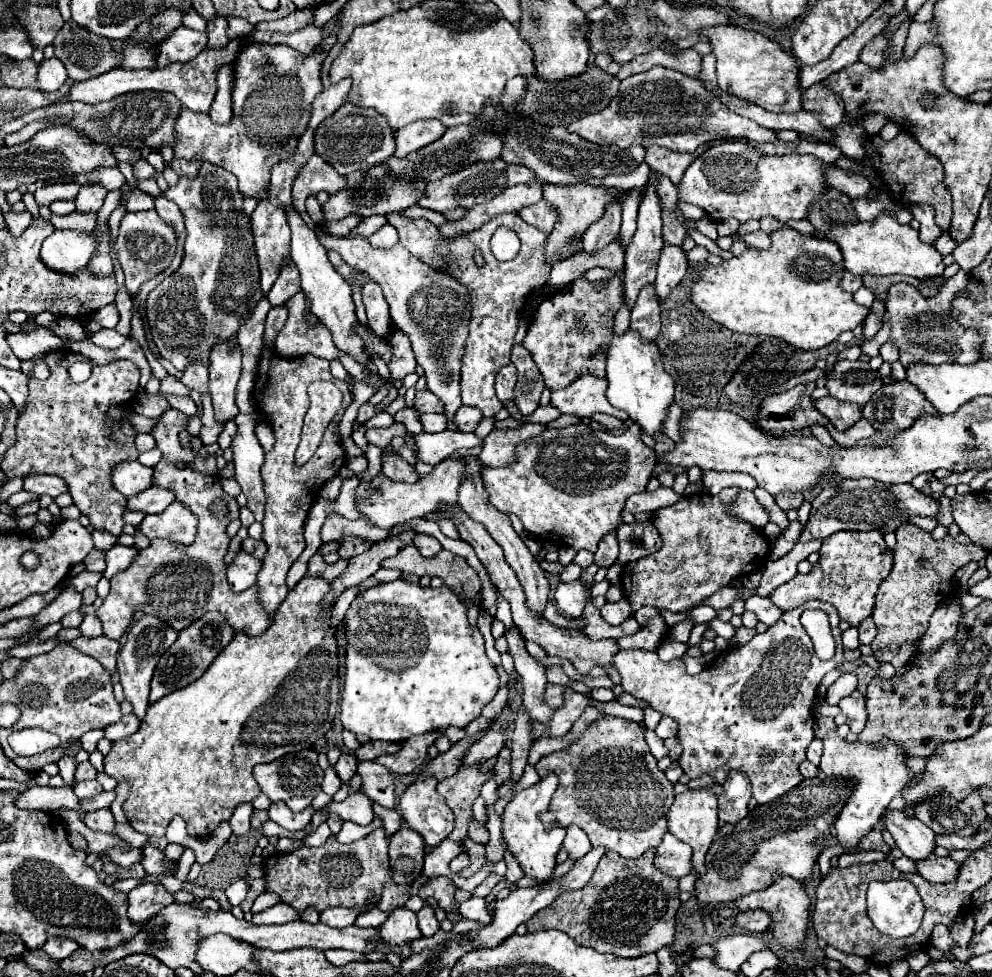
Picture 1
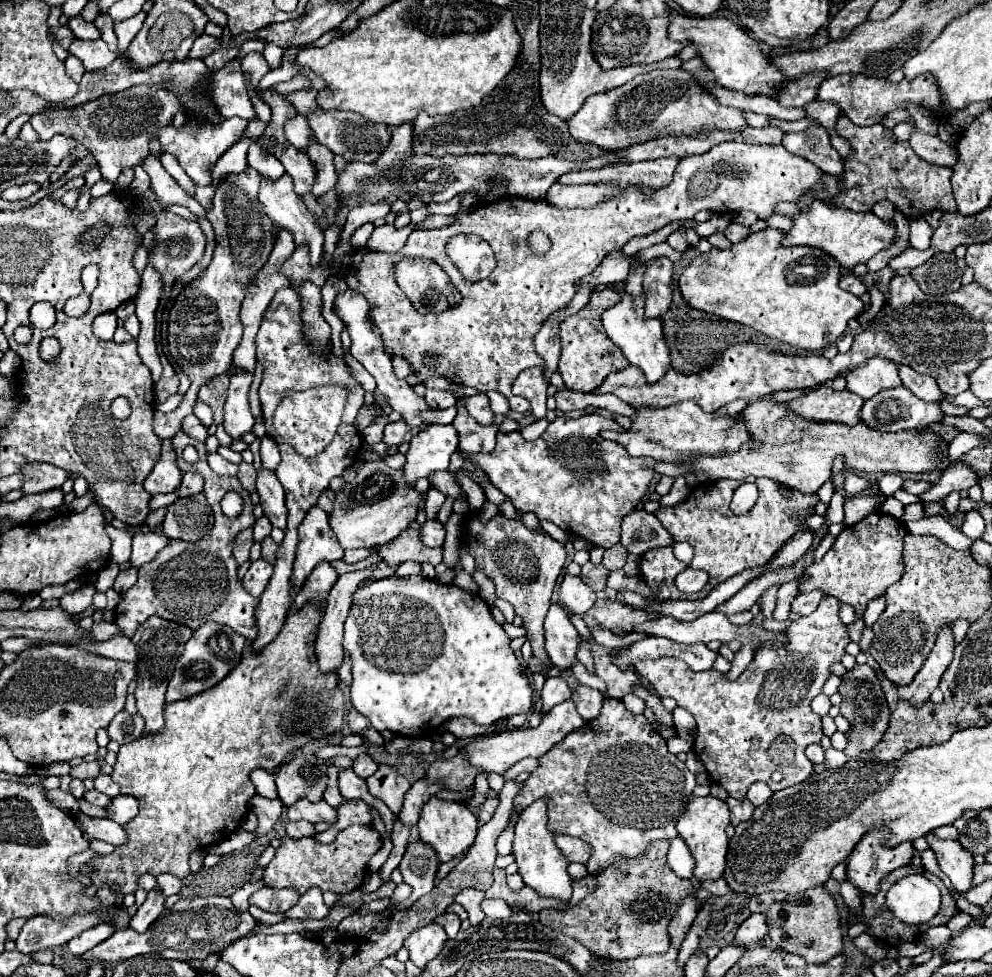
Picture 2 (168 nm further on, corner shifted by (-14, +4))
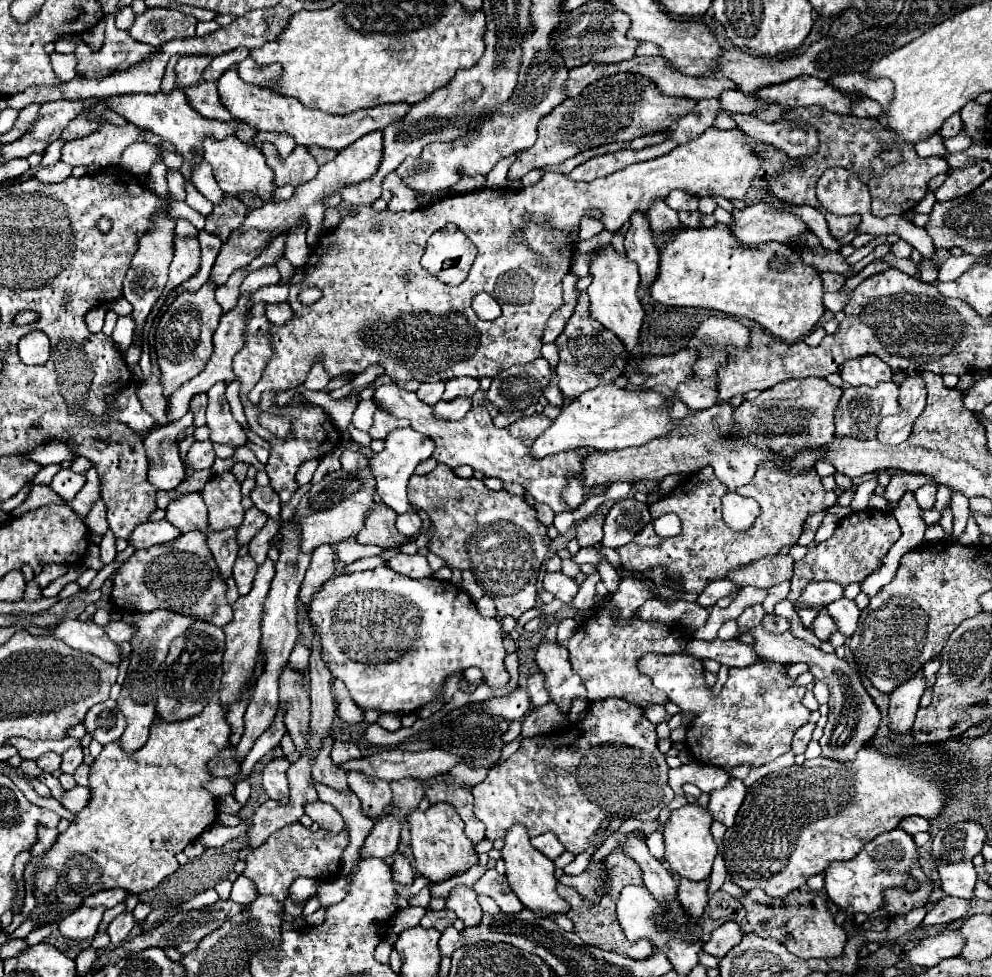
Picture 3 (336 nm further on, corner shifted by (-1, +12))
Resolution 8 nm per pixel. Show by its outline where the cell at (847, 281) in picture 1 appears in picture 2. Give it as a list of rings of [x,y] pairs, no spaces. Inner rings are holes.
[[[854,273],[842,277],[842,279],[840,279],[840,287],[846,289],[846,291],[850,291],[850,293],[854,293],[854,295],[864,295],[864,293],[868,291],[866,285],[862,283],[862,279],[860,279],[858,275],[854,275]]]

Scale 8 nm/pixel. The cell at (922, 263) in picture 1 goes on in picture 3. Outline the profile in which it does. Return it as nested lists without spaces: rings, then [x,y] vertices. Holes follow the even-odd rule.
[[[763,203],[749,205],[743,211],[731,211],[731,217],[733,221],[729,223],[729,229],[743,245],[757,245],[767,241],[787,243],[807,231],[805,223],[795,215]]]

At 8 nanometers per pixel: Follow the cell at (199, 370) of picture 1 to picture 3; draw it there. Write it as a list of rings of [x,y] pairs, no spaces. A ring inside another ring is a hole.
[[[199,393],[191,399],[191,413],[193,413],[193,427],[201,427],[205,425],[205,403],[207,403],[207,395]]]

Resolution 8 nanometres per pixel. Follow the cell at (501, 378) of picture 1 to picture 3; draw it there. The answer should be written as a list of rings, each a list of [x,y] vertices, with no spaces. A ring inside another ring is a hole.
[[[537,359],[525,365],[513,365],[493,377],[487,399],[497,411],[523,411],[525,407],[539,403],[539,397],[551,381],[551,375],[553,369],[545,359]]]

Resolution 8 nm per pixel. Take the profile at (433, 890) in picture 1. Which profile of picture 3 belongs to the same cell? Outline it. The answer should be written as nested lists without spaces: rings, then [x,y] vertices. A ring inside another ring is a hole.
[[[457,885],[451,891],[451,895],[447,899],[447,909],[455,911],[465,927],[475,927],[477,923],[481,923],[483,913],[477,903],[477,895],[467,885]]]

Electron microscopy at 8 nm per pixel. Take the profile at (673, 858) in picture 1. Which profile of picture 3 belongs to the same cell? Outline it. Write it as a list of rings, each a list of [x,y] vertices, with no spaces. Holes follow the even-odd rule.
[[[657,829],[649,839],[647,839],[647,845],[649,845],[649,851],[655,859],[663,861],[663,851],[665,851],[665,845],[663,845],[663,833],[661,829]]]

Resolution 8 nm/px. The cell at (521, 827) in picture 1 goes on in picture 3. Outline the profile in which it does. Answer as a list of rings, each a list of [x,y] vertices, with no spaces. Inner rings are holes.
[[[513,825],[505,835],[505,847],[501,849],[503,861],[507,865],[507,879],[519,901],[525,909],[531,909],[537,917],[551,917],[551,915],[565,915],[569,911],[569,903],[559,897],[557,879],[555,879],[555,865],[543,853],[531,847],[527,831],[523,825]]]

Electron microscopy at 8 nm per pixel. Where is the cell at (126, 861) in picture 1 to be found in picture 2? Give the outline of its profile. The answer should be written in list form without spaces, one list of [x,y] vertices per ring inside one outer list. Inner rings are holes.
[[[78,813],[76,821],[80,821],[82,831],[88,833],[92,839],[106,841],[114,847],[120,847],[120,845],[128,843],[126,831],[118,823],[114,823],[112,819],[92,819],[92,817],[86,817],[84,813]]]

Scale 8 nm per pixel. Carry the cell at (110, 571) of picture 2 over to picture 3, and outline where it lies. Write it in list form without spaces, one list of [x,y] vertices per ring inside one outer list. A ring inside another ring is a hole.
[[[107,531],[105,535],[103,535],[103,541],[101,541],[101,559],[103,559],[103,563],[107,565],[107,563],[111,563],[111,561],[115,561],[115,535],[113,535],[113,531]]]

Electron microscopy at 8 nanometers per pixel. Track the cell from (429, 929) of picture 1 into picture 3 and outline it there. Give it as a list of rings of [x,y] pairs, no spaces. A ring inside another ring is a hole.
[[[443,909],[443,911],[427,911],[419,925],[425,927],[425,929],[435,927],[437,931],[445,931],[447,927],[453,925],[455,919],[457,919],[457,915],[453,915],[453,911],[449,911],[449,909]]]

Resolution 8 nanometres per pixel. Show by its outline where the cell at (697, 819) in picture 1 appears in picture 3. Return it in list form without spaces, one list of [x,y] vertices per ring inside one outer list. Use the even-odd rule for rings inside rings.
[[[697,803],[685,805],[677,811],[671,813],[669,823],[663,829],[663,839],[665,839],[665,861],[669,863],[669,869],[675,871],[679,877],[691,879],[691,881],[703,881],[709,879],[711,875],[711,865],[717,855],[717,845],[711,837],[711,827],[713,819],[709,817],[707,809],[701,809]]]

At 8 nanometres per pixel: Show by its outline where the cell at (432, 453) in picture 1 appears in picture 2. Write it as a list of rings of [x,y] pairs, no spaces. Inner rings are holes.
[[[428,425],[426,431],[420,431],[410,439],[410,449],[406,453],[404,479],[408,485],[414,485],[416,479],[428,477],[432,471],[444,471],[450,465],[450,455],[458,449],[458,431],[452,425]]]

